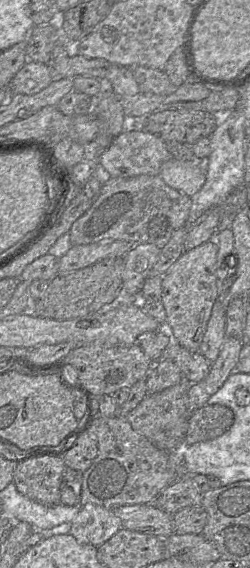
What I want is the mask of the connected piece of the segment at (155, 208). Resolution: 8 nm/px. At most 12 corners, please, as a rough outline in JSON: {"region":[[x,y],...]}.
{"region":[[105,172],[71,226],[75,246],[102,240],[161,249],[187,225],[191,197],[159,175]]}

